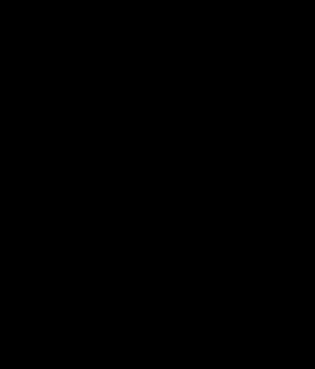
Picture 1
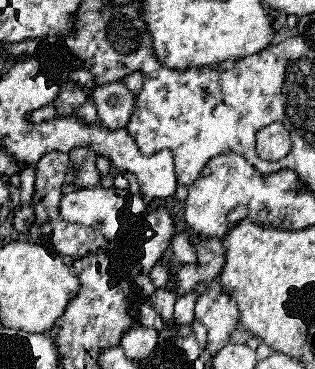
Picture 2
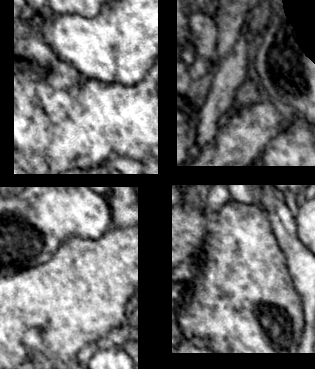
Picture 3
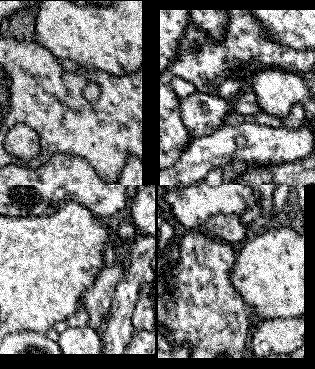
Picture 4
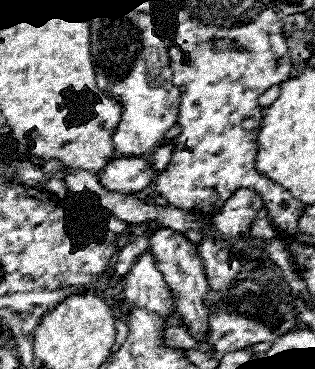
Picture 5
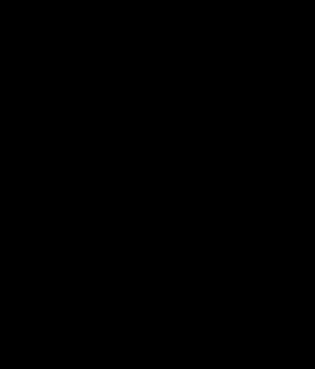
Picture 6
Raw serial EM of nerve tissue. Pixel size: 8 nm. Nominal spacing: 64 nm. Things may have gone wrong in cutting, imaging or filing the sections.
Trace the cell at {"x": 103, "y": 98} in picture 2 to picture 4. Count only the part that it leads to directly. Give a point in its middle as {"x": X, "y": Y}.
{"x": 202, "y": 113}

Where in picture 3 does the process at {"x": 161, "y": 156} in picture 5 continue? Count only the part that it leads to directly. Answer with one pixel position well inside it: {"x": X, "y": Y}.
{"x": 133, "y": 169}

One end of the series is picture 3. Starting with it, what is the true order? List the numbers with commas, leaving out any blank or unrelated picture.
3, 5, 4, 2

